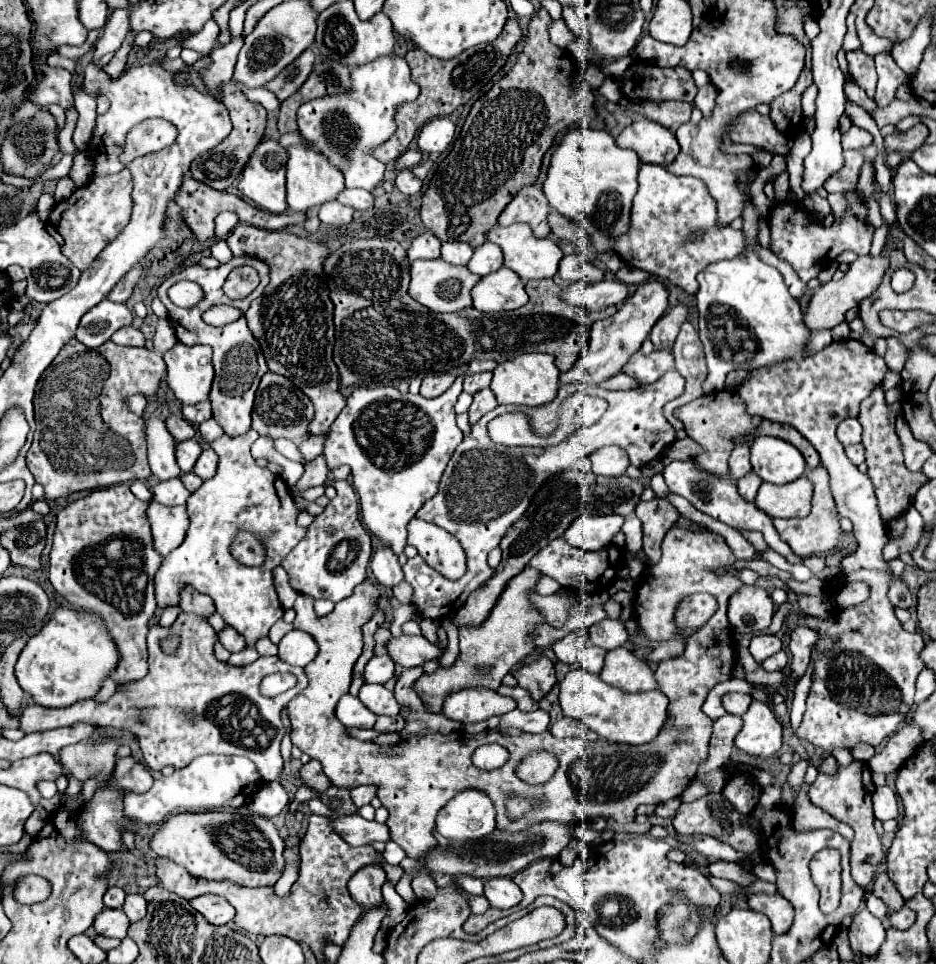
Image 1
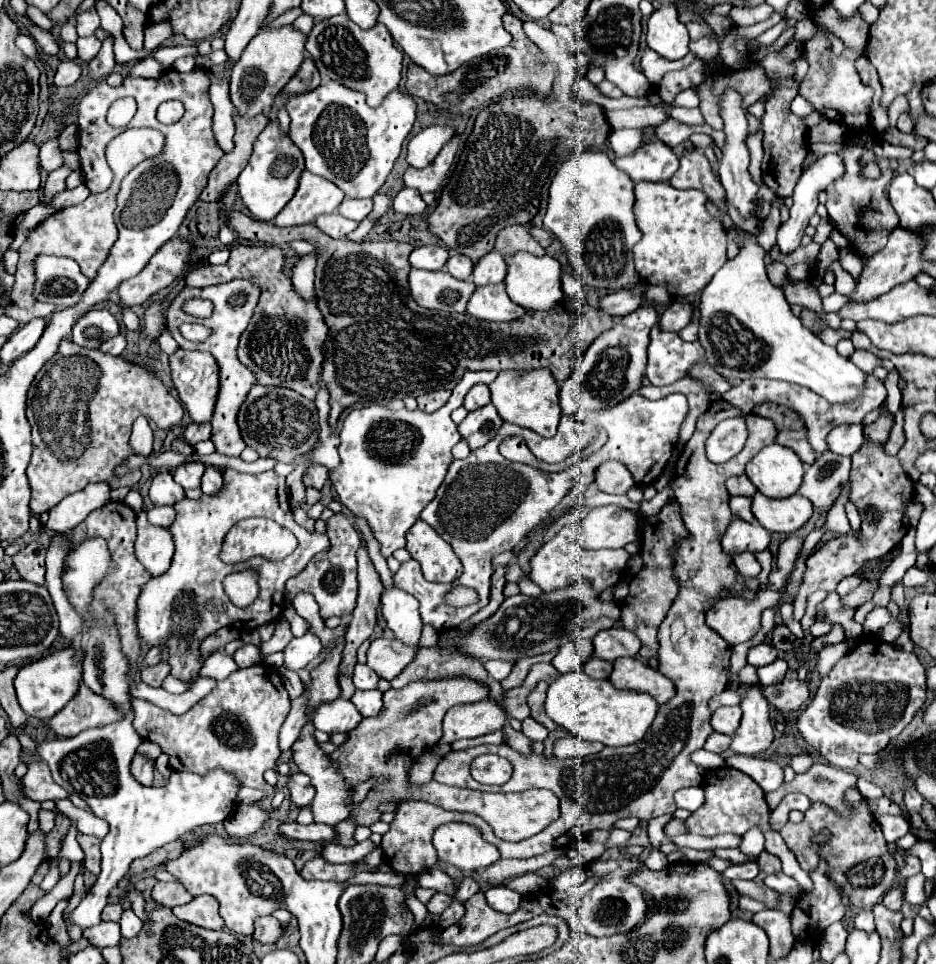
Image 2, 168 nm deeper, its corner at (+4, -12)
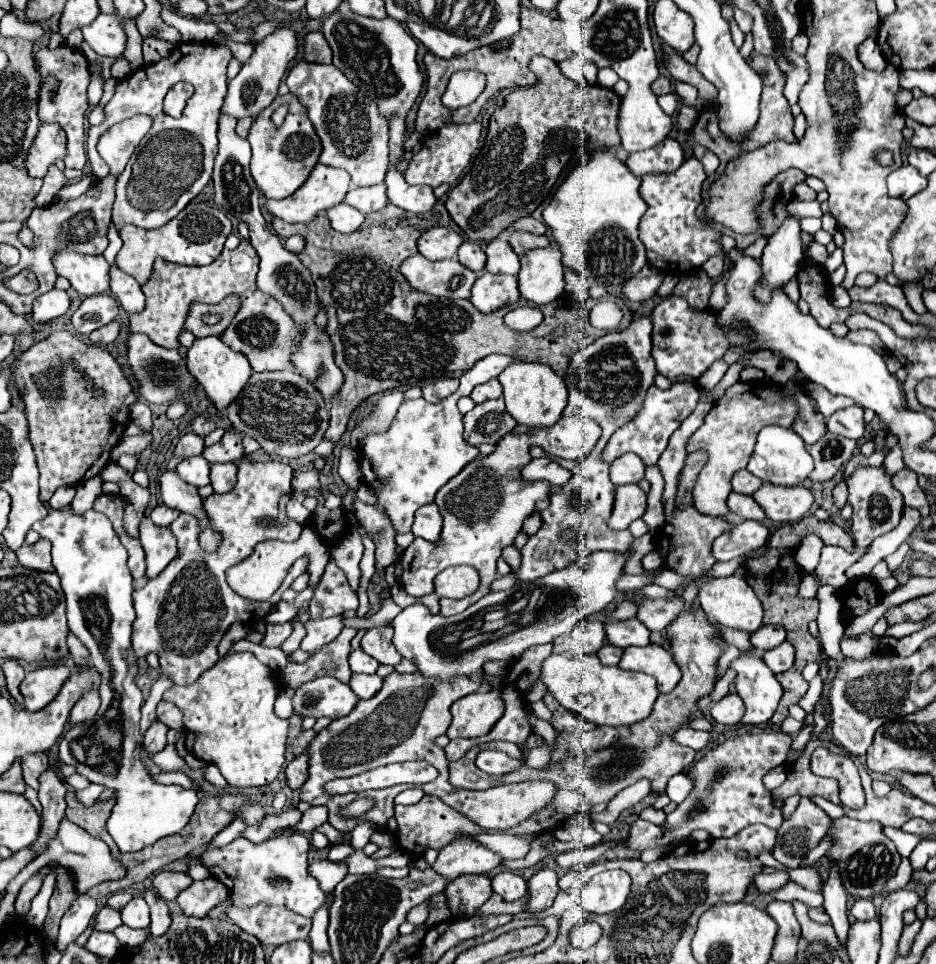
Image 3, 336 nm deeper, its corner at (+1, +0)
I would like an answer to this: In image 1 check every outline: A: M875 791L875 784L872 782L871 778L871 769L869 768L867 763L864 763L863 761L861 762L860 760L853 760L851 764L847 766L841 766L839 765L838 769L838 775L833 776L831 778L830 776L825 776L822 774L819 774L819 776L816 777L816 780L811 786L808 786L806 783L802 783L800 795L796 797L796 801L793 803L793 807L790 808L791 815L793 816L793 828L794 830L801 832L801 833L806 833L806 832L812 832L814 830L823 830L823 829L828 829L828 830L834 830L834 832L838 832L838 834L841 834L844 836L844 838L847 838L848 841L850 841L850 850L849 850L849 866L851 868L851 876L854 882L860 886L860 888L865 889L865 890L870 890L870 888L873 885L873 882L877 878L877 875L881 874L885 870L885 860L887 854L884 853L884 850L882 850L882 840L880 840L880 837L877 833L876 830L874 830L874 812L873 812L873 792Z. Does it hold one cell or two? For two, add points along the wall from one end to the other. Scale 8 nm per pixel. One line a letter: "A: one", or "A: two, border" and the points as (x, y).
A: two, border (809, 786), (809, 801), (835, 819), (847, 823), (853, 831), (851, 841)

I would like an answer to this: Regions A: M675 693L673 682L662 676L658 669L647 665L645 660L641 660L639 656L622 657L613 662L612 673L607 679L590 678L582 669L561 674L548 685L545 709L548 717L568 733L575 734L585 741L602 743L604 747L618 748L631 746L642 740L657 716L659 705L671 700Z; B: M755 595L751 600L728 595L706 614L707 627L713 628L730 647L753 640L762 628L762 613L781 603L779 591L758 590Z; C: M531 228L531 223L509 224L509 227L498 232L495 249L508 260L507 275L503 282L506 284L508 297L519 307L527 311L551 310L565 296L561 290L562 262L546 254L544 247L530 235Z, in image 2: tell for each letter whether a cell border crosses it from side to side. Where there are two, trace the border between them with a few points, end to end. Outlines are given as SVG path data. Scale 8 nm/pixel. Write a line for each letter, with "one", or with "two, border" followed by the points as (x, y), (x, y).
A: two, border (606, 679), (617, 688), (645, 692), (658, 705)
B: one
C: two, border (545, 254), (534, 255), (529, 251), (518, 250), (508, 259)

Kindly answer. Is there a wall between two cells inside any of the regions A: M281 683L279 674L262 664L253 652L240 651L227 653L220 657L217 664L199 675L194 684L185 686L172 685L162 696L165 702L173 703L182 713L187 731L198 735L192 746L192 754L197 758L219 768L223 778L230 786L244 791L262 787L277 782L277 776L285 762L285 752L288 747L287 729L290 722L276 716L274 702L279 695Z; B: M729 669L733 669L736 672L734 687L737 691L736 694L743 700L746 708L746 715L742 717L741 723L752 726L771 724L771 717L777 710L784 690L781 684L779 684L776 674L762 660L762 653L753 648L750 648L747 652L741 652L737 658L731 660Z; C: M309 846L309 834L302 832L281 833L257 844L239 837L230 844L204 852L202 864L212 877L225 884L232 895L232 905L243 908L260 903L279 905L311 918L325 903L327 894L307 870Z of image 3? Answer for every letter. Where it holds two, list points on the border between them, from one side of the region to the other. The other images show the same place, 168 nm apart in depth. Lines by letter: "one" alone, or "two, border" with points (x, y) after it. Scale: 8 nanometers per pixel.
A: one
B: one
C: one

